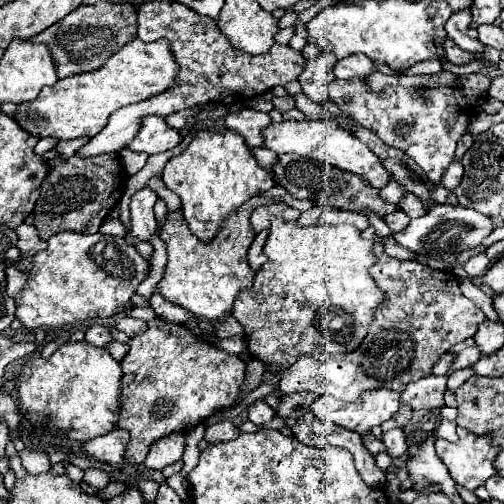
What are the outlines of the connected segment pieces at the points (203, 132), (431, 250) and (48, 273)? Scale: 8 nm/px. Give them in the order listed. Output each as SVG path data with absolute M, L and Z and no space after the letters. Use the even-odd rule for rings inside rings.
M197 128L189 146L181 154L169 158L161 180L181 198L187 226L201 240L217 236L225 216L235 212L245 200L275 186L273 176L253 158L253 150L245 144L245 138L229 128L223 132Z
M437 204L433 208L429 208L429 212L421 218L415 218L409 222L409 226L403 232L395 232L391 234L393 240L403 246L409 248L415 254L425 254L427 258L435 258L435 260L445 260L451 262L455 266L455 270L459 268L459 264L455 262L455 256L463 250L475 248L481 244L481 240L485 236L489 236L493 232L493 224L487 216L479 216L479 212L467 210L463 206L449 206L449 204Z
M59 232L51 236L47 250L33 256L27 272L17 270L15 264L5 264L7 294L17 304L15 318L21 320L27 330L37 330L41 326L47 330L57 330L89 318L113 316L135 294L135 288L143 282L147 270L147 260L143 260L139 252L125 242L125 238L105 236L101 232ZM97 242L101 242L103 266L91 258L91 248Z

